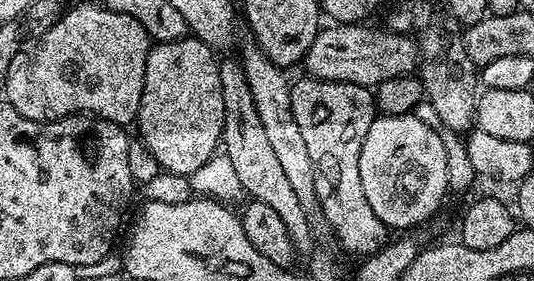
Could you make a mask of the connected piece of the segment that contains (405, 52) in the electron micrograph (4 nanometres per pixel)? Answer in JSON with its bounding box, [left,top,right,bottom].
[304,23,420,89]

